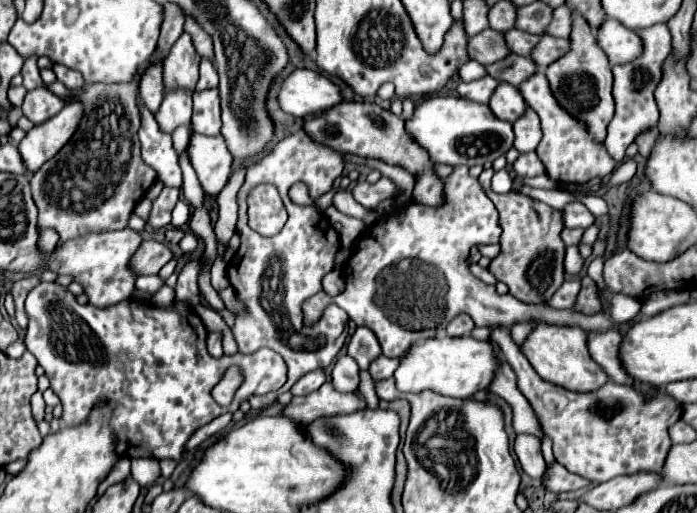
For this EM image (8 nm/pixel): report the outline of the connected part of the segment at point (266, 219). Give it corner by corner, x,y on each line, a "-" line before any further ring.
270,184
256,186
248,196
248,226
262,236
274,236
286,224
286,208

